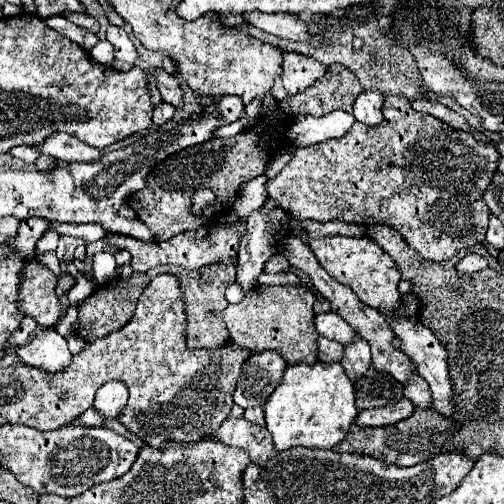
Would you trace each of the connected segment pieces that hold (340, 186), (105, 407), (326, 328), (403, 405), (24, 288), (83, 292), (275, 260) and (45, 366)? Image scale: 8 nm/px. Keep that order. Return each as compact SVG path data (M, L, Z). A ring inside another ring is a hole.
M387 96L383 116L383 122L375 128L355 122L341 138L325 140L309 148L297 148L293 160L281 170L281 174L269 180L269 198L277 200L285 214L299 220L341 220L361 226L387 224L429 262L449 260L459 250L481 244L485 240L489 218L483 194L493 172L497 172L501 158L499 150L491 144L477 142L471 134L451 128L439 118L413 110L411 100L403 96Z
M108 382L98 389L93 408L105 418L117 418L125 404L127 388L123 388L121 382Z
M325 312L325 314L317 314L315 316L315 328L321 336L341 342L341 344L351 344L353 338L357 338L359 334L335 312Z
M401 398L393 406L361 410L359 416L355 418L355 424L359 424L359 426L373 426L373 428L389 426L389 424L397 424L397 422L409 418L411 414L413 414L413 404L407 398Z
M29 260L25 264L25 270L21 270L21 288L17 296L17 308L21 308L21 316L33 318L39 324L39 328L55 328L57 322L67 314L55 294L55 286L57 286L57 276L41 262Z
M79 272L77 284L69 290L67 300L69 300L69 304L71 304L71 306L79 306L87 296L89 296L89 280L85 278L85 274L83 274L83 272Z
M275 254L267 260L267 266L265 266L265 272L283 272L289 268L289 260L283 256L283 254Z
M55 330L35 332L29 344L21 348L17 354L25 364L33 368L41 368L49 374L63 372L73 358L67 348L67 340Z

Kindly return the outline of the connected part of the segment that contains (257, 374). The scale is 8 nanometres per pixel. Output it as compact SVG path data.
M273 350L253 354L245 362L243 374L237 382L237 390L233 396L235 404L239 404L241 408L263 406L265 400L273 394L273 390L281 384L285 368L285 360Z

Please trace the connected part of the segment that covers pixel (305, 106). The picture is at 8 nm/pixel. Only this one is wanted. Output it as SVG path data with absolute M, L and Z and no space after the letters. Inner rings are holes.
M329 66L323 78L301 94L291 96L289 102L281 104L281 108L285 108L289 118L297 116L299 112L313 116L325 116L333 110L353 112L353 104L361 90L363 88L351 70L345 66Z

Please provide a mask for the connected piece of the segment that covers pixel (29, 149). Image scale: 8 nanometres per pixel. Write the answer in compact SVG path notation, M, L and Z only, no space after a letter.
M15 146L15 148L9 150L9 154L15 156L15 158L21 158L21 160L27 162L27 164L31 164L31 162L35 162L37 156L39 156L39 150L37 150L37 148L39 148L39 146Z

